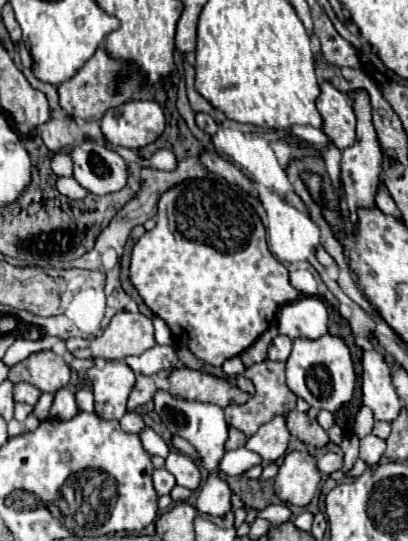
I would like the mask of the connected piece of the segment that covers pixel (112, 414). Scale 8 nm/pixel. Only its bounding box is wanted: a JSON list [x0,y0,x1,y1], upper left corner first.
[86,362,136,420]

